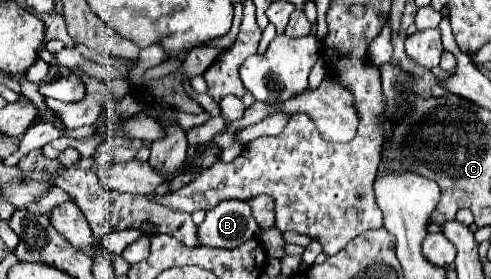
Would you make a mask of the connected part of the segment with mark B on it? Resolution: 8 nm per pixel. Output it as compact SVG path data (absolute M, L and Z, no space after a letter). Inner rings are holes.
M222 201L206 213L206 221L198 227L198 237L208 247L234 249L256 235L258 225L246 201Z

